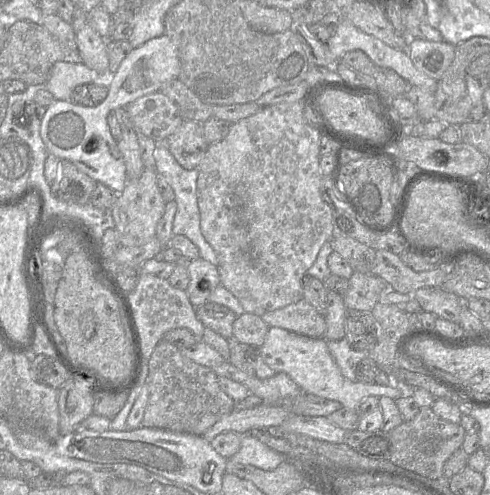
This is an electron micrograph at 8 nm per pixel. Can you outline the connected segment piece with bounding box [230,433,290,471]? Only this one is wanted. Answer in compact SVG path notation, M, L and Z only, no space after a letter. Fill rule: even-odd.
M254 433L241 435L240 449L230 459L240 464L255 466L264 471L274 470L284 461L290 461L287 453L273 450L258 434Z

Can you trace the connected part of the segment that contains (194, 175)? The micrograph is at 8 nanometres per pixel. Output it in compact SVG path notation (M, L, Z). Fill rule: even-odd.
M157 144L154 150L155 171L158 176L163 176L172 187L177 203L172 232L173 235L184 235L191 240L199 250L199 258L217 266L217 256L211 245L205 240L200 228L200 212L197 203L198 168L186 170L176 161L166 144Z

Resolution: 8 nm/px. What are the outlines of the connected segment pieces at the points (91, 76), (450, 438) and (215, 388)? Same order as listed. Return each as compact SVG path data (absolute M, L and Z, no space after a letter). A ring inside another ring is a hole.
M58 61L50 69L46 85L56 100L70 101L71 93L77 86L99 80L97 72L83 63Z
M421 407L418 414L409 421L389 431L391 440L390 461L407 471L427 479L443 479L444 465L451 455L461 448L466 432L458 423L438 417L431 407Z
M161 340L148 360L146 384L149 399L142 426L202 436L224 415L236 409L236 402L221 388L211 368L185 357L175 345Z

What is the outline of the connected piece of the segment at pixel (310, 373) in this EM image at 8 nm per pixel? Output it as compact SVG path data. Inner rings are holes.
M278 327L269 328L264 343L259 347L259 352L263 361L275 373L287 374L303 393L338 401L342 407L353 411L358 411L362 400L369 396L387 396L396 400L401 396L413 396L415 389L394 382L389 385L372 385L357 380L348 380L343 376L332 357L326 339L310 338Z

